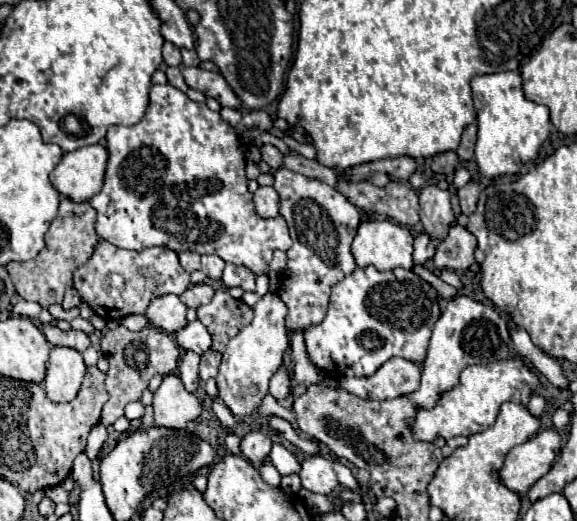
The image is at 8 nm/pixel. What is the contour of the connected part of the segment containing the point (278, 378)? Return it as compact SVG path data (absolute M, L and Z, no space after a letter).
M280 366L280 370L270 380L270 394L276 400L284 400L288 396L288 392L290 392L290 378L286 374L286 368Z

